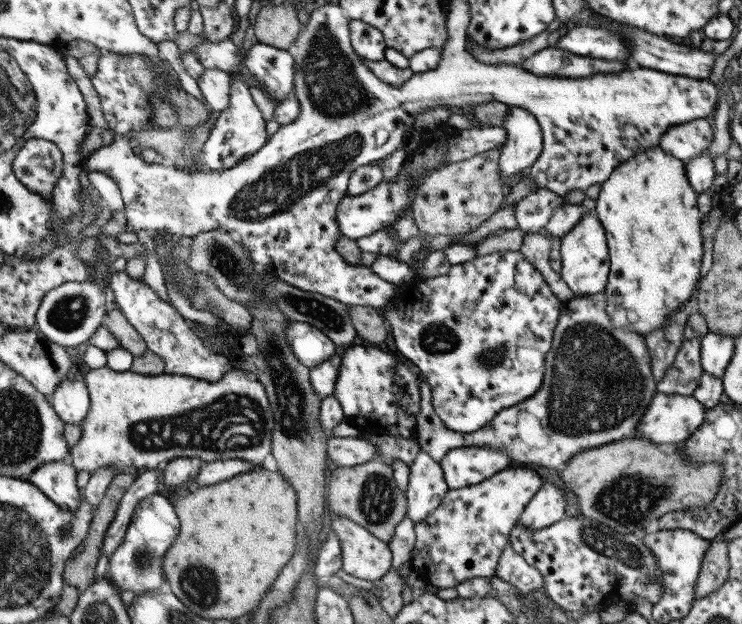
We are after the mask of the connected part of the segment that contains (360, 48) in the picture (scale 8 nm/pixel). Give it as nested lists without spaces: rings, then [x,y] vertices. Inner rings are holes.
[[[350,20],[348,26],[351,46],[362,60],[380,62],[384,59],[387,44],[382,31],[358,20]]]

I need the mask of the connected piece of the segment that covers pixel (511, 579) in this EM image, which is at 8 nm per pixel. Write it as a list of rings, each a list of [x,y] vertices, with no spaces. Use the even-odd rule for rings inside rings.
[[[511,544],[504,547],[494,576],[498,580],[516,587],[518,591],[524,594],[542,589],[544,585],[542,574],[530,566],[522,556],[514,553]]]

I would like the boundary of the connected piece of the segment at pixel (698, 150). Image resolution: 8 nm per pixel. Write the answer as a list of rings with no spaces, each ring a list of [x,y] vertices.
[[[697,118],[680,125],[670,126],[662,135],[658,147],[662,147],[666,154],[671,154],[688,163],[699,154],[707,152],[713,138],[712,124],[705,118]]]

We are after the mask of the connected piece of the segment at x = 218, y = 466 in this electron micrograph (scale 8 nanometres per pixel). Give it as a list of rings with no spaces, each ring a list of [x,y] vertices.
[[[228,459],[204,463],[198,476],[195,478],[195,482],[189,484],[189,488],[192,485],[202,488],[202,486],[216,484],[259,467],[262,467],[262,464],[255,465],[253,462],[244,461],[243,459]]]

